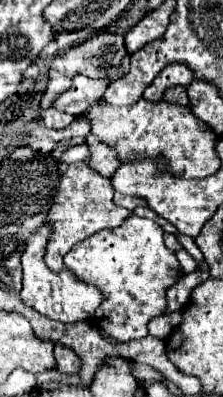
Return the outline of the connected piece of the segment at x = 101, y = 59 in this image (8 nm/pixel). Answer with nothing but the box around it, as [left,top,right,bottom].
[40,33,128,109]

